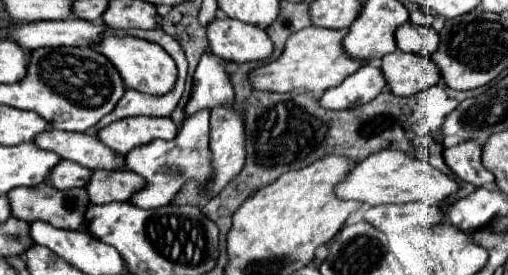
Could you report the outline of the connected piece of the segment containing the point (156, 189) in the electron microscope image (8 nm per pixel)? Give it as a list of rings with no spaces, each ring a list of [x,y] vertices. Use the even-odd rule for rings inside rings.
[[[199,111],[185,119],[181,131],[173,141],[155,139],[151,143],[139,145],[125,155],[127,169],[139,173],[145,179],[145,187],[131,197],[131,203],[141,209],[155,209],[171,203],[175,193],[183,187],[187,179],[197,179],[205,183],[211,175],[211,155],[207,151],[207,131],[209,131],[209,111]]]

